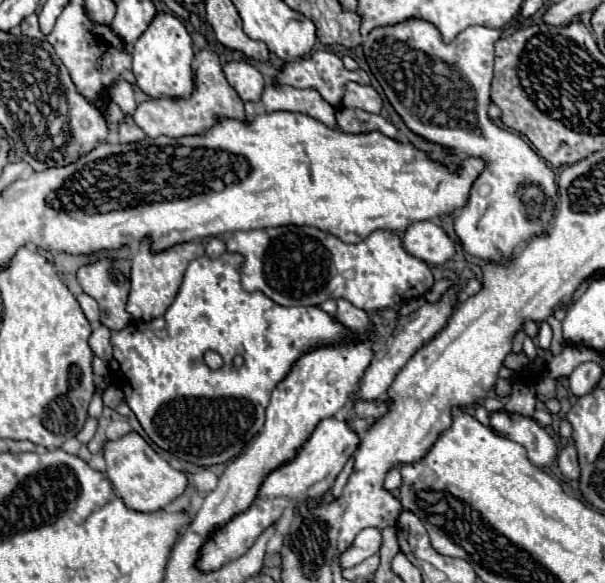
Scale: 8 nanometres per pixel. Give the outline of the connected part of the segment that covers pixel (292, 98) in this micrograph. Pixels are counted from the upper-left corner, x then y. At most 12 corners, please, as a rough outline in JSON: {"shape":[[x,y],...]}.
{"shape":[[268,84],[266,112],[300,112],[338,128],[334,106],[314,88]]}

